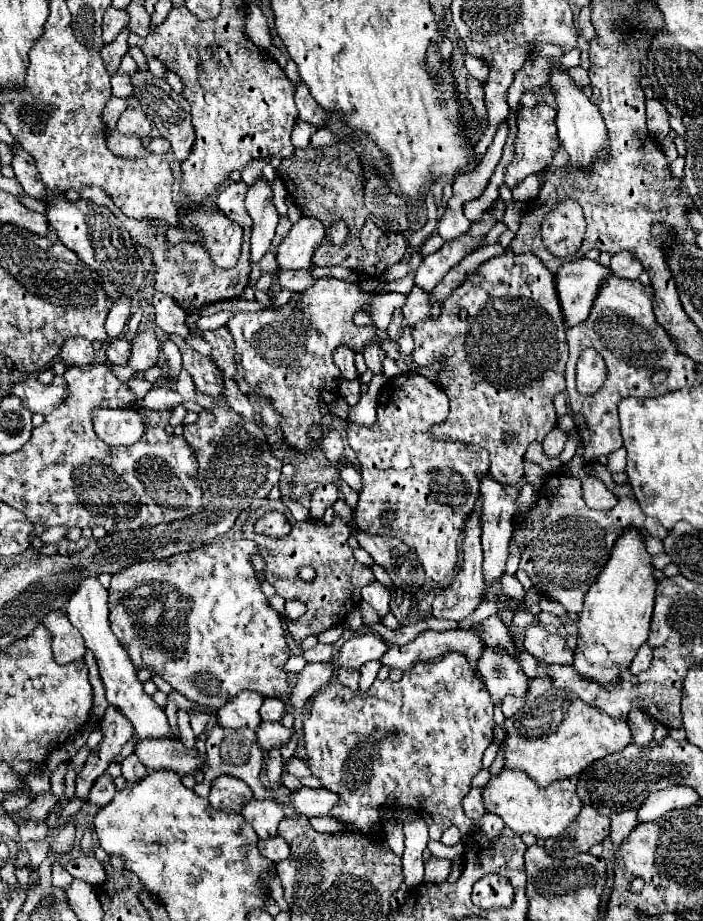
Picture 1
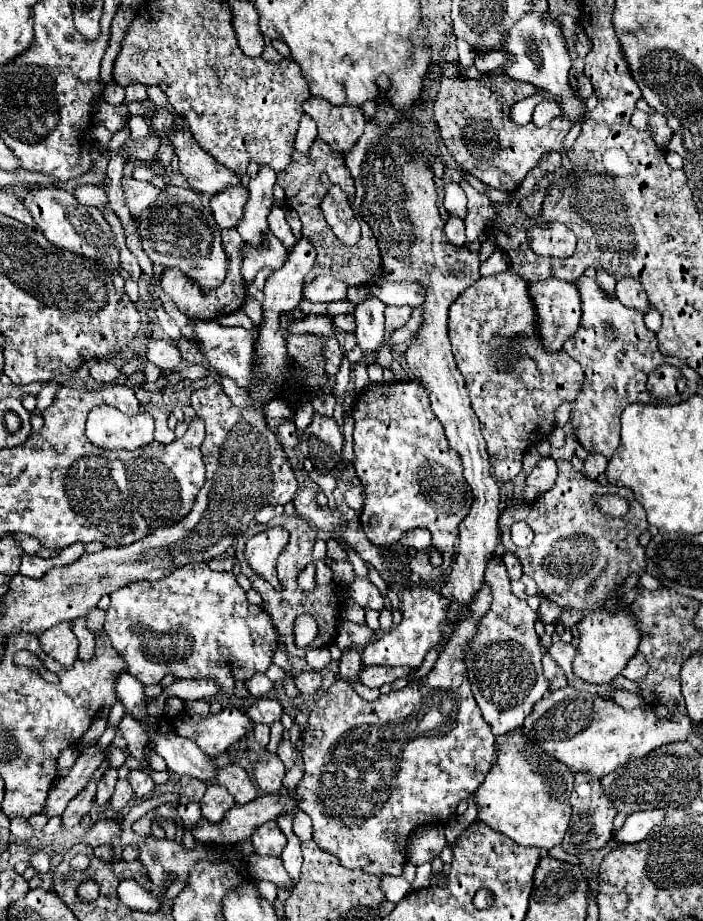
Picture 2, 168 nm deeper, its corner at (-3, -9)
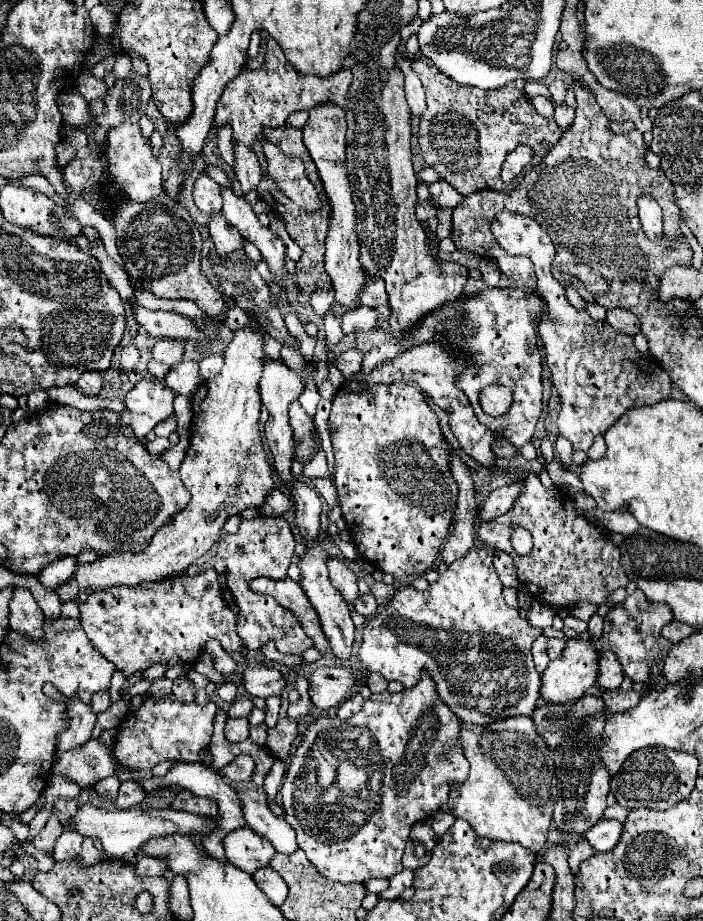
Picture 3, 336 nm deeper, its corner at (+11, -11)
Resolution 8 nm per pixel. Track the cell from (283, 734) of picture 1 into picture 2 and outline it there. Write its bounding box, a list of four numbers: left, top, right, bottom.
[253,724,269,746]

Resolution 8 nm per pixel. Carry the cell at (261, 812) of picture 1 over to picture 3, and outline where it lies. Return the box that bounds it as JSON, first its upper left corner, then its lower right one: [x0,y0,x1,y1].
[223,826,275,874]

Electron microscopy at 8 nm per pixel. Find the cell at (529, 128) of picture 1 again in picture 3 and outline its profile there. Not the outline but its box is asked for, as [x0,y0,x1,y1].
[411,59,563,196]

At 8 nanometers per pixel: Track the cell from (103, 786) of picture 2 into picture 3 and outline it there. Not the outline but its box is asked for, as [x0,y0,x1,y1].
[52,740,115,788]

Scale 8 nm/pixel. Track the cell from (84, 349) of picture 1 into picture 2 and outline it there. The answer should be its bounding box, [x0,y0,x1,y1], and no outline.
[91,362,123,384]

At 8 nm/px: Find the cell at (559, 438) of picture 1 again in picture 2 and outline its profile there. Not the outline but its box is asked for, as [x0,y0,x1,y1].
[521,458,557,502]

